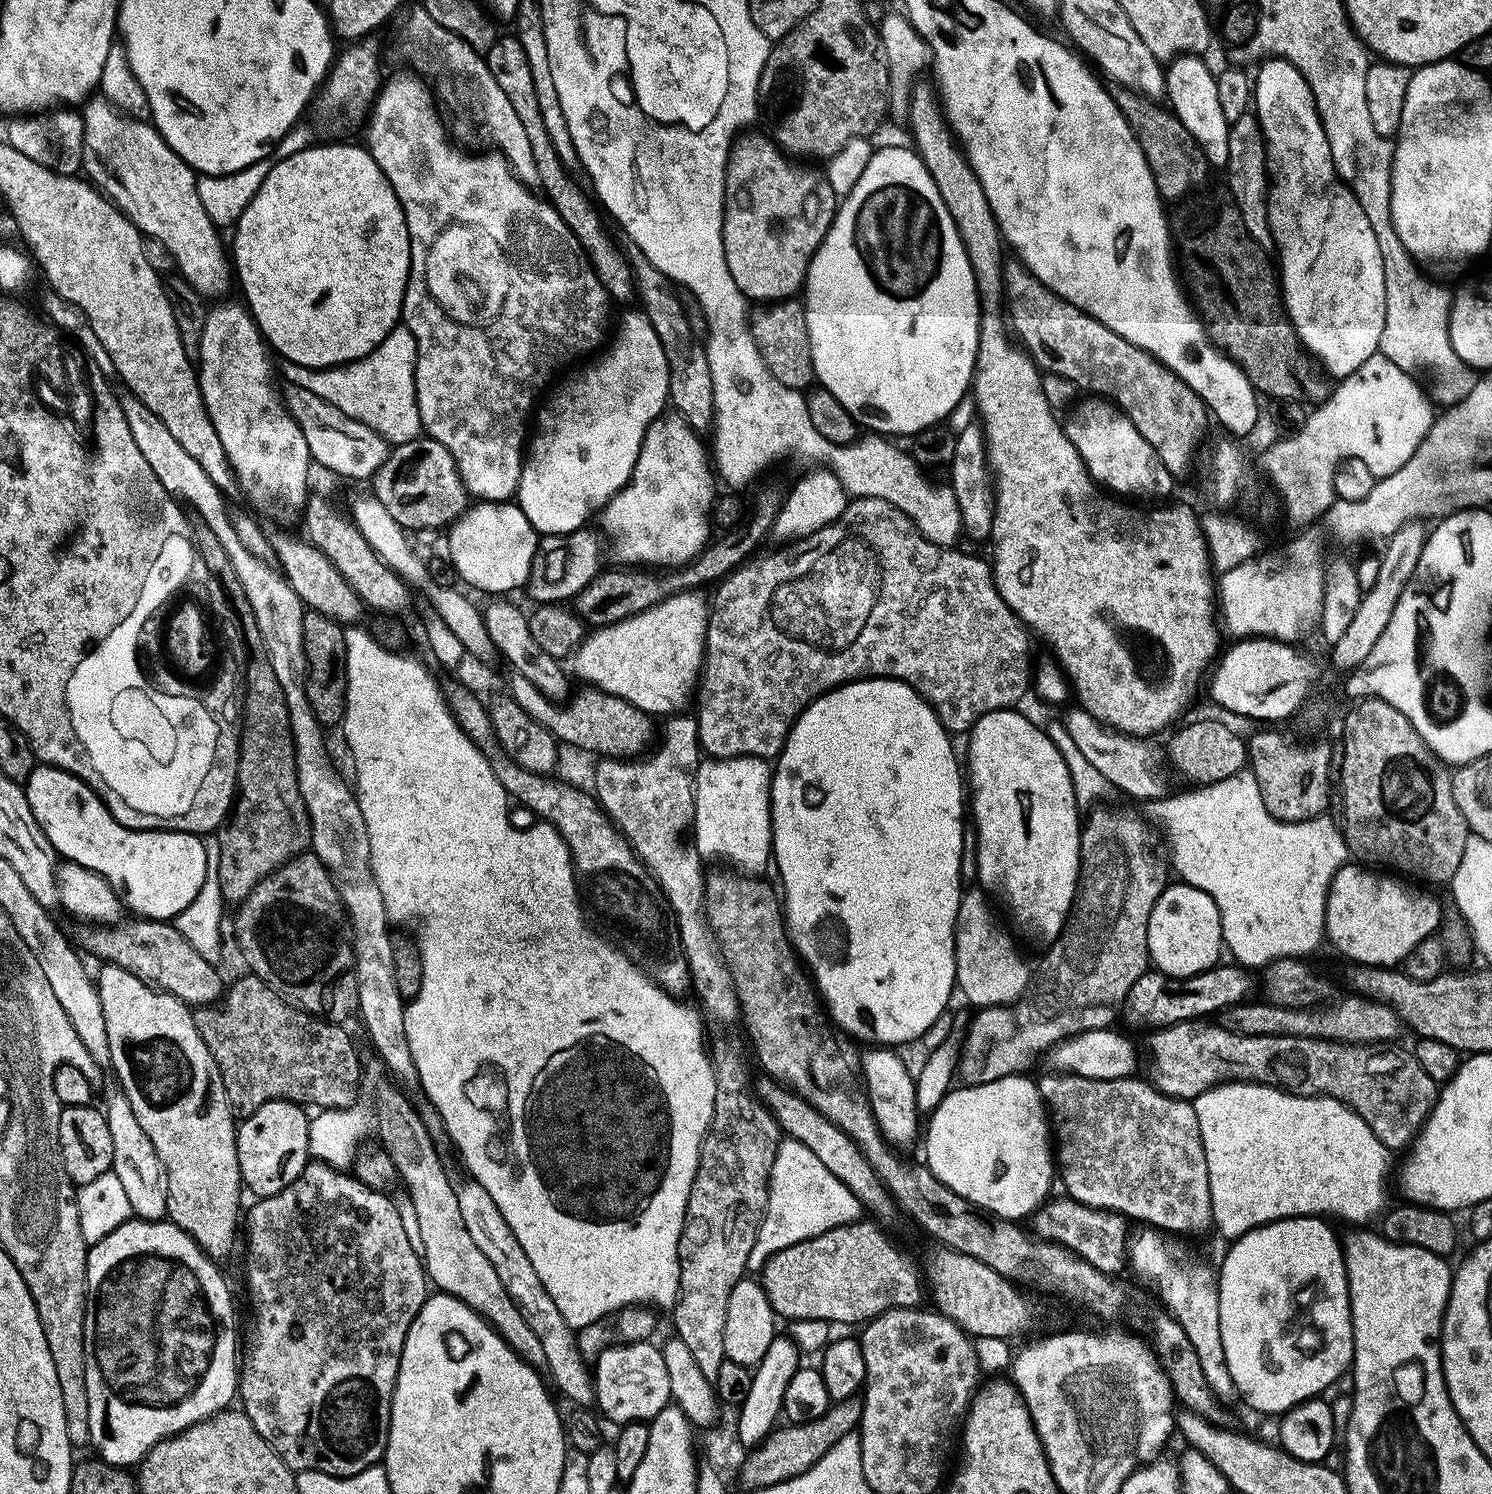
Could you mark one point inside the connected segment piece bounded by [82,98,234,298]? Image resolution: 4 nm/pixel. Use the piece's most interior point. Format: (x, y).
(129, 162)

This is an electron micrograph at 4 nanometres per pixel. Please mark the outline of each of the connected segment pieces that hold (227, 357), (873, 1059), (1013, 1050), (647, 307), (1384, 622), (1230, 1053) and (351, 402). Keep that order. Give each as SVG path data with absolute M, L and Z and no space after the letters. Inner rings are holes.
M243 303L213 307L210 316L206 334L202 334L198 357L200 393L214 422L214 430L218 438L222 438L222 446L226 446L228 461L236 473L240 491L245 497L248 495L249 502L256 508L272 508L277 504L280 508L303 509L310 499L308 479L312 476L314 461L306 434L302 434L298 422L288 413L281 393L272 389L273 353L260 329L248 321L250 313Z
M872 1046L860 1060L860 1068L864 1071L864 1080L868 1083L866 1097L872 1106L872 1112L880 1127L880 1132L889 1145L897 1149L908 1148L916 1140L916 1135L922 1132L922 1113L918 1110L916 1101L917 1081L908 1073L904 1060L895 1056L895 1051L884 1046Z
M1128 812L1091 813L1092 821L1080 833L1080 886L1076 901L1060 939L1047 949L1048 957L1027 996L1015 1007L985 1008L962 1040L958 1076L965 1085L989 1084L1007 1076L1027 1073L1028 1067L1043 1052L1051 1053L1075 1036L1088 1031L1111 1029L1121 1015L1134 982L1150 970L1148 927L1158 898L1168 889L1170 864L1160 857L1160 840L1152 833L1149 821L1135 820Z
M635 246L627 249L628 263L632 265L632 275L642 311L654 326L658 334L658 342L662 342L662 350L666 350L666 362L670 370L670 404L679 415L687 420L691 428L697 432L707 433L713 427L716 418L716 403L714 402L714 378L710 374L707 347L701 337L695 336L690 330L689 319L686 318L684 301L673 291L674 285Z
M1413 522L1402 526L1402 530L1387 541L1388 549L1382 553L1381 576L1377 585L1363 597L1357 618L1344 638L1333 645L1332 662L1338 669L1356 671L1370 658L1370 650L1378 646L1378 638L1382 638L1382 634L1386 634L1386 626L1390 626L1390 618L1394 614L1394 606L1398 606L1398 598L1402 598L1402 590L1406 590L1410 578L1414 578L1414 570L1418 570L1418 561L1422 559L1422 550L1429 535L1429 529L1423 523Z
M1191 1020L1190 1022L1182 1022L1176 1024L1173 1028L1162 1028L1151 1033L1152 1036L1152 1077L1151 1083L1168 1096L1175 1097L1176 1100L1186 1100L1195 1102L1202 1094L1209 1092L1211 1088L1218 1088L1221 1084L1262 1084L1267 1088L1276 1088L1279 1092L1288 1092L1296 1097L1310 1097L1312 1099L1323 1098L1326 1100L1337 1100L1342 1102L1350 1110L1354 1110L1354 1114L1358 1114L1358 1118L1362 1118L1362 1122L1366 1122L1366 1126L1370 1126L1370 1130L1374 1130L1374 1134L1378 1138L1378 1142L1382 1142L1393 1153L1403 1153L1405 1150L1411 1149L1415 1144L1417 1136L1424 1128L1424 1123L1428 1121L1429 1116L1436 1108L1438 1099L1438 1086L1434 1082L1434 1078L1430 1078L1430 1074L1426 1074L1426 1070L1422 1070L1422 1062L1418 1062L1418 1058L1411 1052L1392 1052L1396 1050L1377 1050L1372 1046L1359 1046L1357 1044L1336 1044L1333 1040L1307 1040L1306 1038L1298 1038L1297 1036L1266 1036L1266 1037L1246 1037L1242 1033L1230 1033L1229 1030L1217 1027L1215 1023L1208 1020Z
M397 326L390 334L390 338L386 338L386 342L382 342L382 346L378 346L378 350L374 350L374 354L370 354L365 360L359 360L343 368L317 370L289 363L285 363L283 367L285 381L288 384L296 384L302 390L310 390L310 394L318 394L318 398L330 402L330 406L338 406L338 410L342 410L342 414L370 426L370 430L377 432L384 440L388 441L389 445L397 446L414 442L424 432L424 423L420 417L418 398L416 397L417 362L418 342L414 342L414 334L410 334L410 330L406 327Z

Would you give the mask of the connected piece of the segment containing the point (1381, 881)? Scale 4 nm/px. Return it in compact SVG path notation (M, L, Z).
M1356 862L1345 864L1334 878L1328 889L1326 936L1353 965L1395 969L1407 961L1418 945L1439 933L1436 932L1440 928L1439 902L1399 882L1404 883Z

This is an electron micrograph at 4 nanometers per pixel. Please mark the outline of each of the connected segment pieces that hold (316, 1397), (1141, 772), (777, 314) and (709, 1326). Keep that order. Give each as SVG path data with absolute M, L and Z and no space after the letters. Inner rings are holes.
M312 1162L309 1163L308 1169L302 1174L302 1178L298 1178L298 1182L294 1182L294 1186L290 1186L282 1194L278 1194L274 1198L257 1199L255 1201L256 1205L252 1208L252 1213L249 1216L247 1213L246 1216L246 1232L248 1228L248 1292L252 1295L252 1312L256 1315L256 1321L252 1324L252 1353L248 1356L248 1369L245 1367L242 1372L238 1396L241 1401L244 1399L242 1411L250 1418L250 1422L254 1422L254 1430L258 1430L258 1434L262 1434L262 1438L266 1438L266 1442L270 1442L270 1446L280 1455L282 1462L286 1462L288 1469L297 1474L301 1472L321 1472L327 1476L341 1478L357 1476L366 1470L377 1467L388 1452L388 1439L390 1438L390 1426L392 1425L392 1403L396 1393L398 1374L402 1366L402 1354L406 1346L406 1338L410 1334L410 1326L414 1326L418 1314L422 1314L422 1306L426 1306L428 1301L430 1281L421 1253L416 1252L409 1239L406 1238L406 1233L402 1228L402 1219L398 1216L397 1210L394 1210L391 1195L385 1194L383 1196L383 1194L385 1194L383 1191L376 1191L370 1186L364 1185L360 1180L356 1179L355 1175L345 1174L341 1169L331 1168L331 1166L323 1162Z
M1073 706L1068 713L1063 713L1062 719L1078 750L1082 750L1082 755L1091 762L1094 770L1098 770L1098 774L1102 774L1102 778L1106 778L1115 791L1117 788L1143 802L1163 800L1169 795L1168 780L1164 777L1166 752L1161 745L1159 748L1151 739L1125 736L1122 732L1107 728L1079 706Z
M799 299L760 306L751 313L752 337L774 378L795 392L807 393L817 383L808 329L808 309Z
M720 1052L715 1053L714 1067L716 1069L716 1085L718 1086L718 1094L716 1095L716 1105L714 1106L714 1118L712 1125L708 1128L708 1136L704 1139L701 1146L700 1165L698 1166L698 1174L694 1178L693 1189L690 1190L688 1213L685 1216L685 1228L682 1230L680 1242L680 1260L681 1260L681 1286L680 1297L674 1309L676 1315L675 1335L680 1338L690 1351L694 1354L694 1359L698 1364L702 1374L709 1378L715 1378L718 1370L722 1370L726 1356L726 1326L727 1314L730 1309L731 1294L734 1288L742 1283L749 1275L748 1263L750 1262L751 1251L754 1250L755 1242L758 1241L759 1230L764 1222L768 1208L768 1185L771 1182L771 1171L774 1170L774 1162L779 1152L780 1143L782 1141L782 1133L780 1124L772 1116L772 1111L765 1106L763 1100L754 1091L754 1080L752 1084L752 1072L748 1069L748 1064L744 1061L744 1056L740 1052Z

